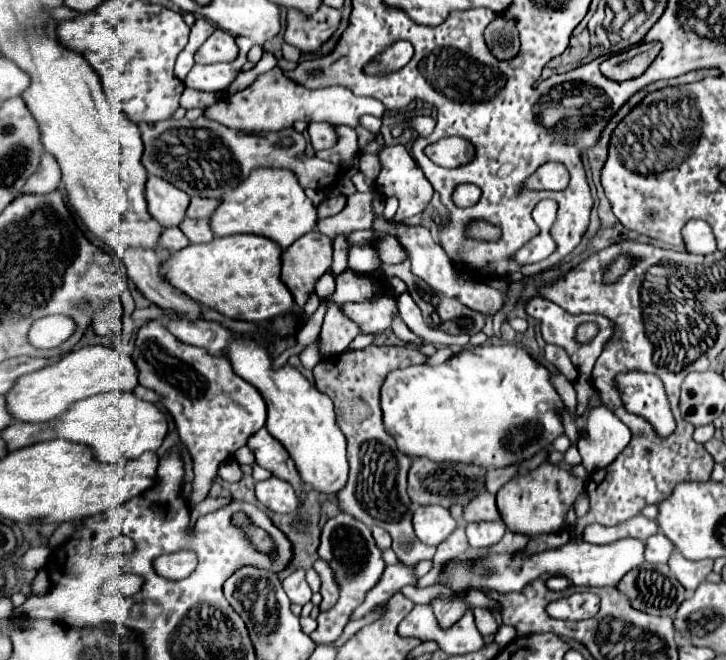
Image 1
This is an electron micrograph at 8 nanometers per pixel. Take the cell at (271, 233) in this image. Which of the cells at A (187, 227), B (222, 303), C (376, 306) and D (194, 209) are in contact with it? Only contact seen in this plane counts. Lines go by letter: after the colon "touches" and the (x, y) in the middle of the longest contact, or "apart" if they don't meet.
A: touches (210, 227)
B: touches (252, 234)
C: apart
D: touches (214, 209)

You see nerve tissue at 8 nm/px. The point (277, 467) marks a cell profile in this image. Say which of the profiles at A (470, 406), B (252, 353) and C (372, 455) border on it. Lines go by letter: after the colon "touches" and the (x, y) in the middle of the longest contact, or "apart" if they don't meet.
A: apart
B: touches (288, 453)
C: apart

